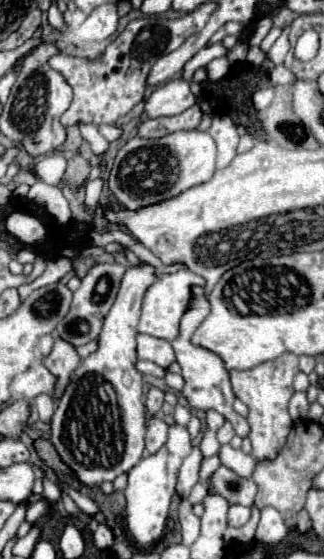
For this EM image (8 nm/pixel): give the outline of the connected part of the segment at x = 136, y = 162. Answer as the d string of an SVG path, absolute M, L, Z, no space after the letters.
M186 130L172 132L156 140L132 138L116 154L110 176L108 190L120 202L120 206L138 210L142 206L178 196L180 192L208 182L216 172L216 144L208 132Z

